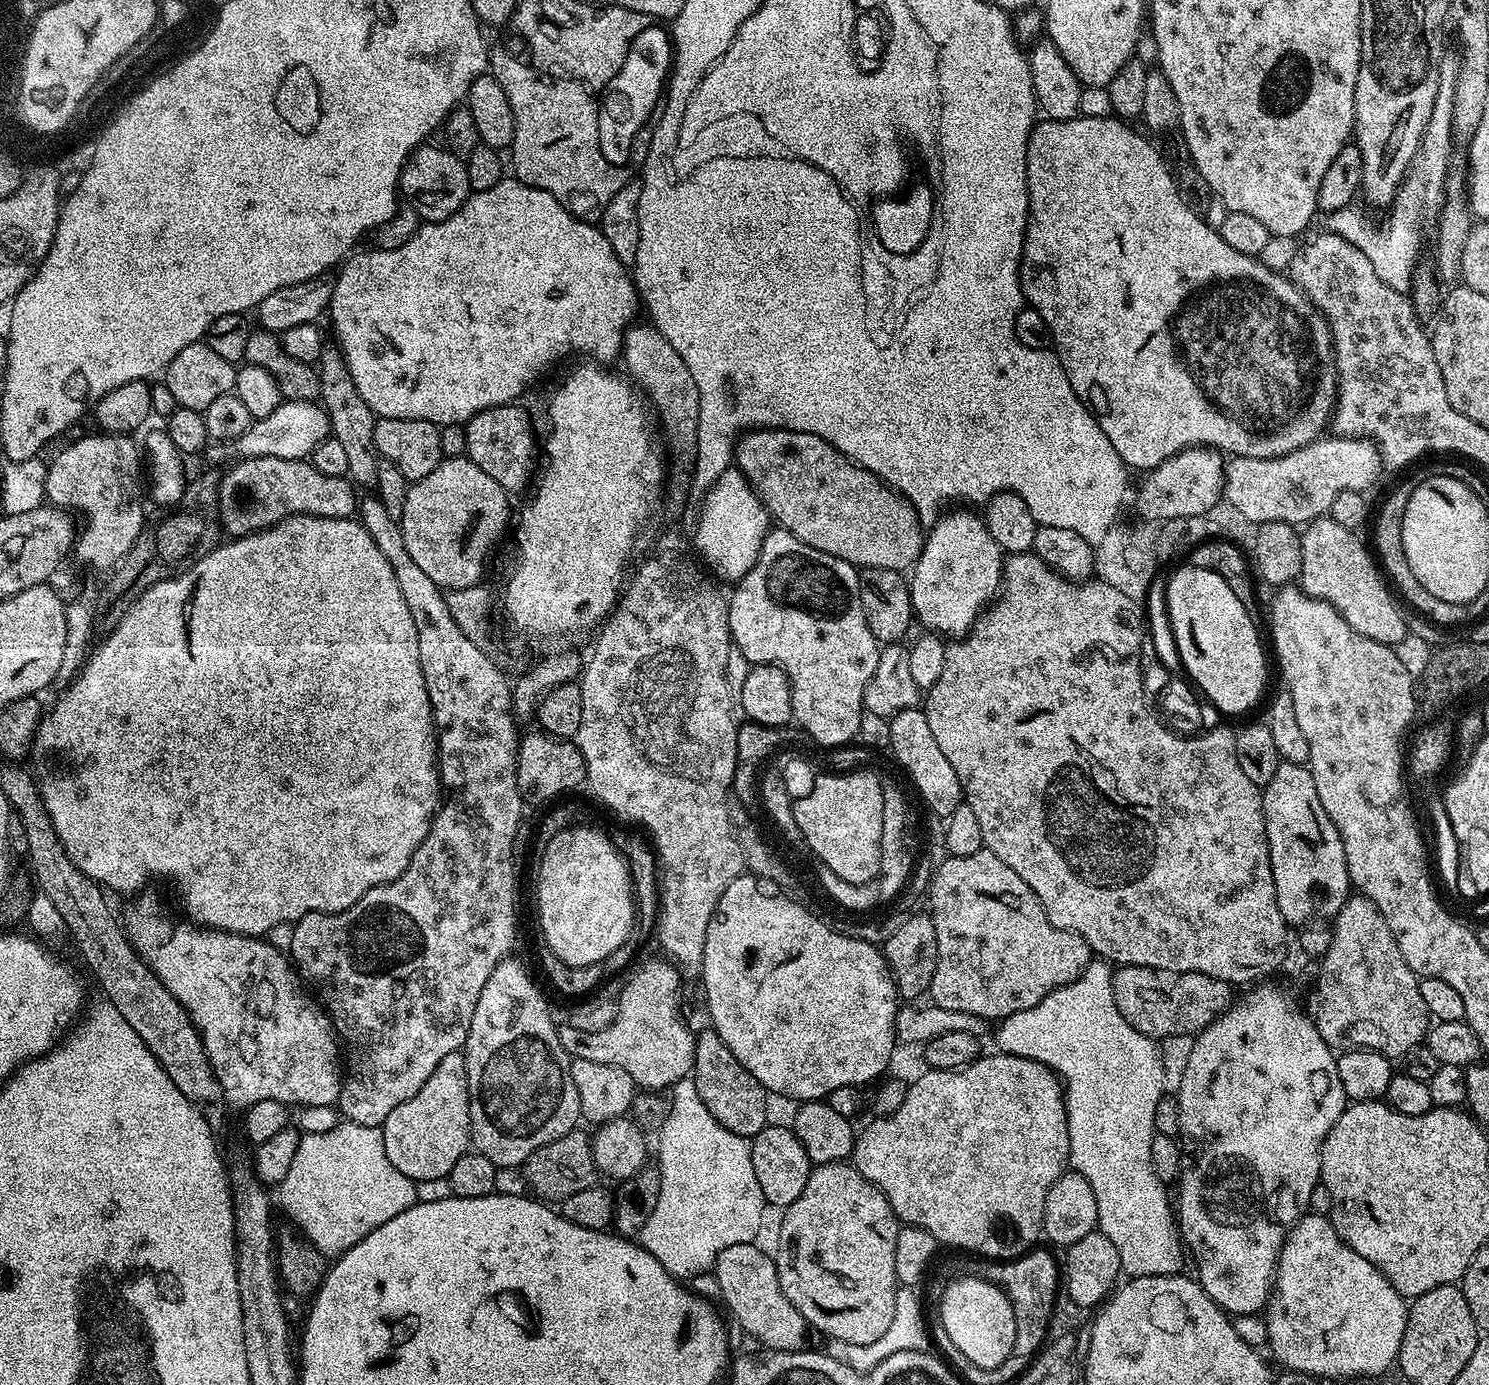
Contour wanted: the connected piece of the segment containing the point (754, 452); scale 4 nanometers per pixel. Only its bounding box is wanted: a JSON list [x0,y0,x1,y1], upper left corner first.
[734,427,926,572]

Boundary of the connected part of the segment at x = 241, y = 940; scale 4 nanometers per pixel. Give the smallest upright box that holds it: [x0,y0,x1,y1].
[126,895,342,1110]

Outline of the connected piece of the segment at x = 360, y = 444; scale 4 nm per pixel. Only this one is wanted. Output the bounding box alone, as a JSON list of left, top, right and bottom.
[318,347,381,489]

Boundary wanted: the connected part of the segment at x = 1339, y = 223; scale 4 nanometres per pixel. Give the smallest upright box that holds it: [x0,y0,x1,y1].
[1326,90,1452,293]

